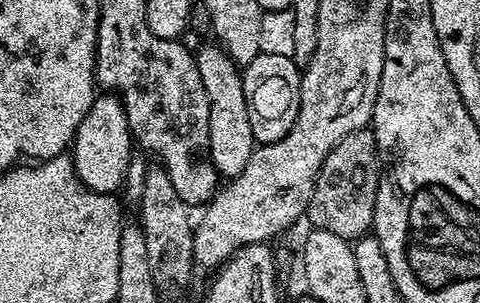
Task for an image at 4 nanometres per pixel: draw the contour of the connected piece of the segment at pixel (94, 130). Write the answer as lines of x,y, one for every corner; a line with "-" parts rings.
115,94
96,95
89,106
89,114
81,118
81,126
75,131
73,159
79,180
94,192
118,193
124,187
132,149
131,127
122,100

